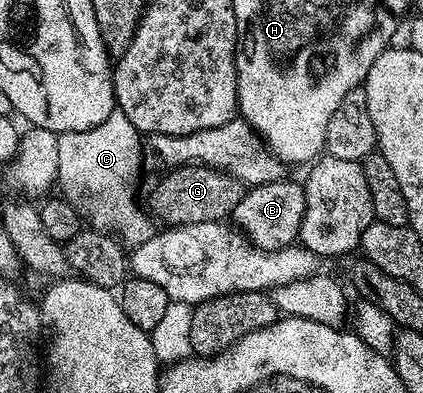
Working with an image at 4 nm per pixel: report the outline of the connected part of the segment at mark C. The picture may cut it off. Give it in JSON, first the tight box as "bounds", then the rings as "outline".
{"bounds":[56,108,154,248],"outline":[[[118,108],[112,110],[98,128],[58,137],[56,176],[59,189],[64,189],[63,197],[80,212],[88,213],[97,227],[108,232],[120,230],[119,241],[132,248],[145,242],[154,230],[149,215],[143,209],[140,211],[132,199],[132,181],[140,174],[140,141],[140,131],[128,124],[126,116]]]}

